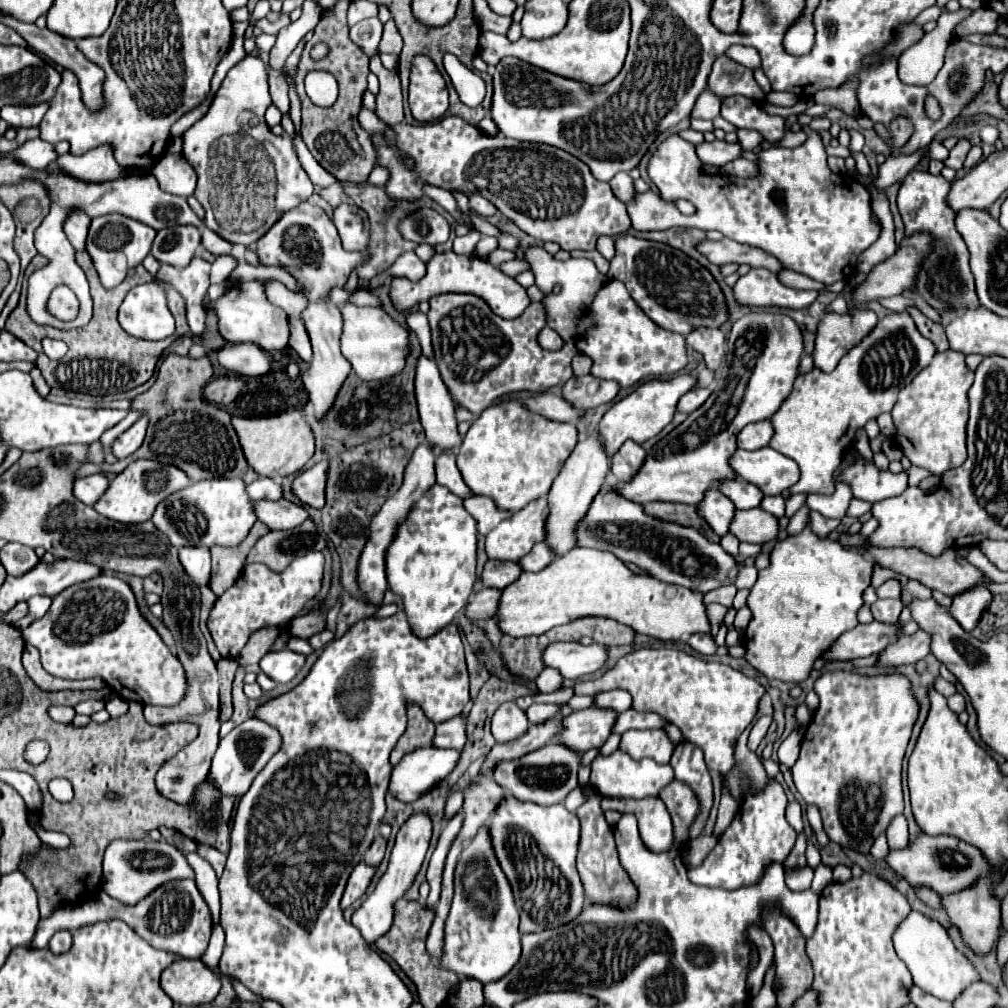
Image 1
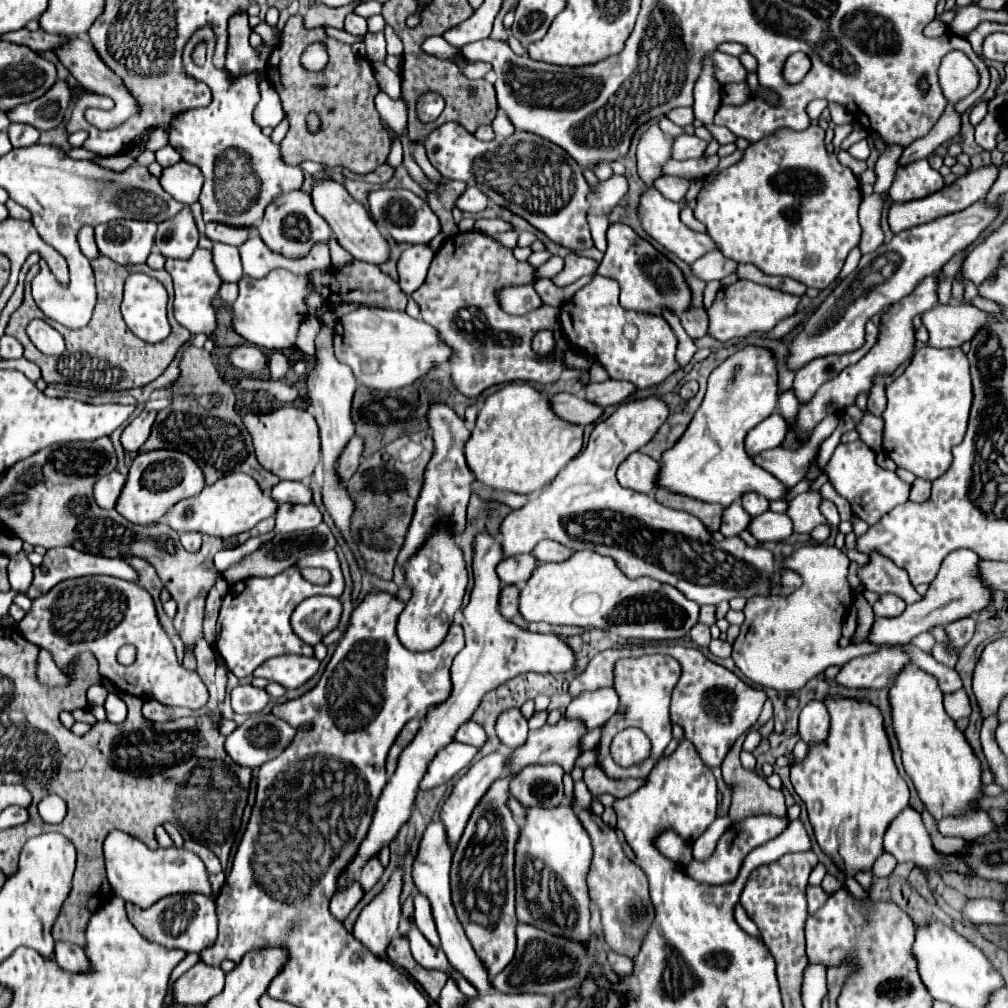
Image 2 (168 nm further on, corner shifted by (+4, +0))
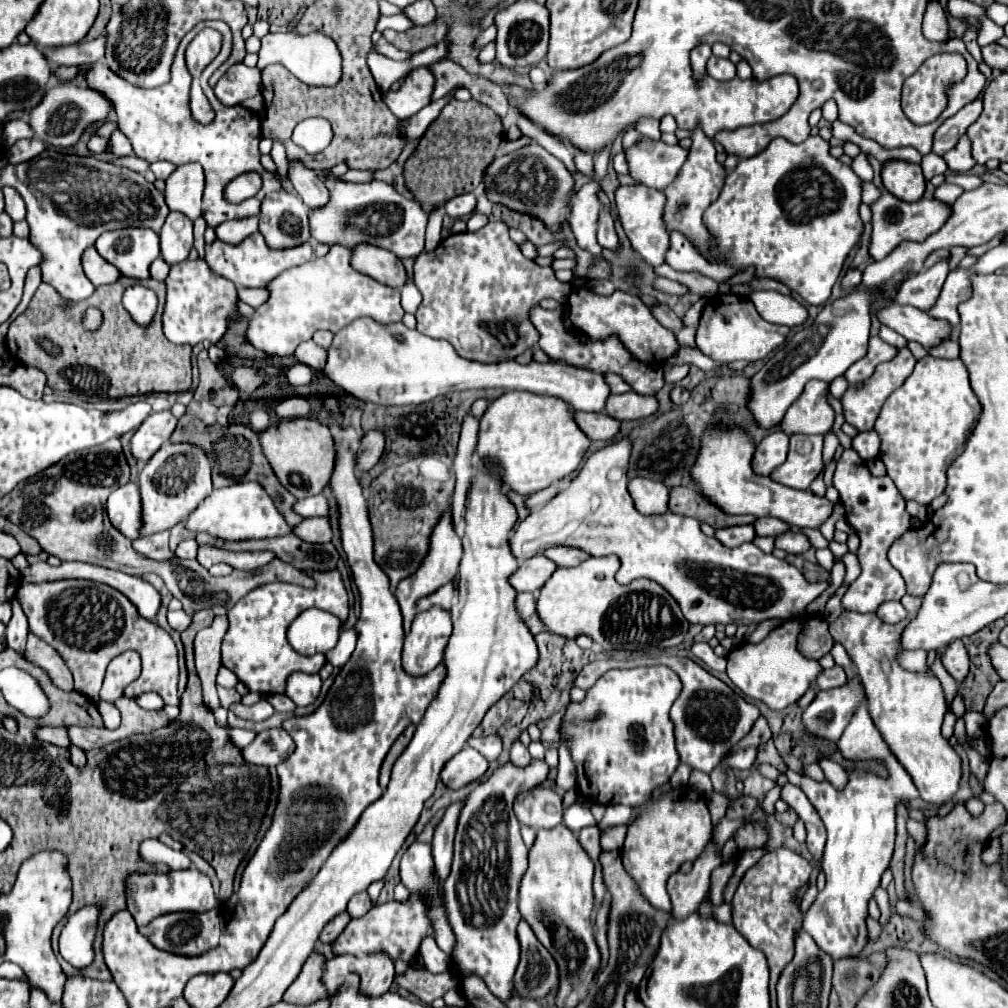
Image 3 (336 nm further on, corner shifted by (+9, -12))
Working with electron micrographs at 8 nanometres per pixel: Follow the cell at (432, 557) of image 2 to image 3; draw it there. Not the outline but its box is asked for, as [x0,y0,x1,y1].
[402,607,452,677]

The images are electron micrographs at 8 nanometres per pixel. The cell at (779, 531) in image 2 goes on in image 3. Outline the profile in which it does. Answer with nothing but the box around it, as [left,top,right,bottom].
[776,533,812,555]

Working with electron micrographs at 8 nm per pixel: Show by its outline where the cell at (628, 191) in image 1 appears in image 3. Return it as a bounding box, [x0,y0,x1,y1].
[574,149,594,177]

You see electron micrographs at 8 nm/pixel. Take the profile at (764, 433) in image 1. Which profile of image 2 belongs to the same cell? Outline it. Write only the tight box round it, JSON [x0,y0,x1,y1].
[745,413,785,455]

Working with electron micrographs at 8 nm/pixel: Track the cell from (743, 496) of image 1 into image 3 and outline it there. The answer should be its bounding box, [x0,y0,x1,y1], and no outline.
[754,517,790,537]

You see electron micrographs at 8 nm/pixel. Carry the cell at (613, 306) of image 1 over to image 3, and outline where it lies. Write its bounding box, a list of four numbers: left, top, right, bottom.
[568,287,678,365]

